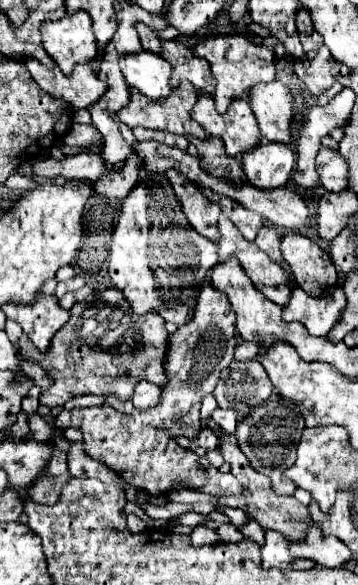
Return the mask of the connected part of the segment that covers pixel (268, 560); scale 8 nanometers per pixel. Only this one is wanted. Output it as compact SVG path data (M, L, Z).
M266 531L266 543L262 547L262 567L278 567L278 569L314 569L318 567L308 559L294 559L288 551L288 541L278 531Z

